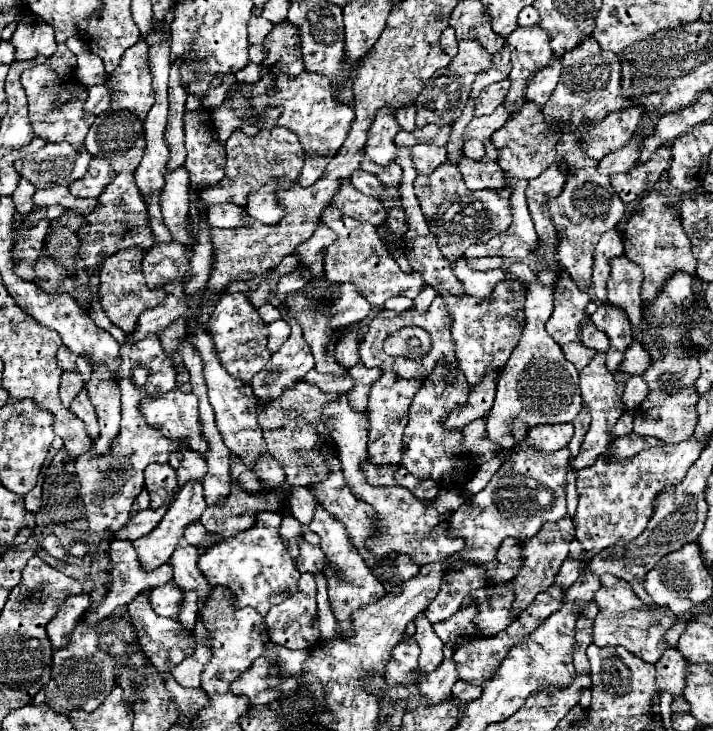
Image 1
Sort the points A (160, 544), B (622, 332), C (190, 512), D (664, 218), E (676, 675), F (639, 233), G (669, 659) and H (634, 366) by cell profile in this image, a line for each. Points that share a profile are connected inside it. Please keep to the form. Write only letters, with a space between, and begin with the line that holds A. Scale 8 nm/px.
A C
B
D F
E G
H

